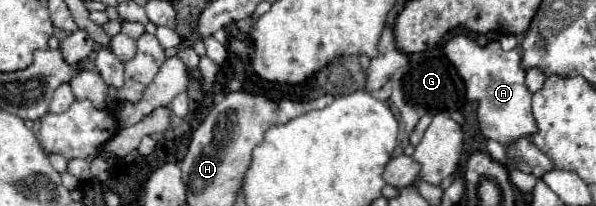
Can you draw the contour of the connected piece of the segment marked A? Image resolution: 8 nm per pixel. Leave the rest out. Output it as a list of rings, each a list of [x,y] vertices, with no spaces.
[[[457,35],[445,43],[445,55],[463,77],[467,99],[479,103],[477,119],[481,133],[487,139],[507,145],[509,141],[517,137],[527,137],[529,133],[533,133],[533,129],[537,129],[531,113],[531,93],[525,89],[525,71],[515,49],[503,51],[497,41],[479,47],[471,37]]]

